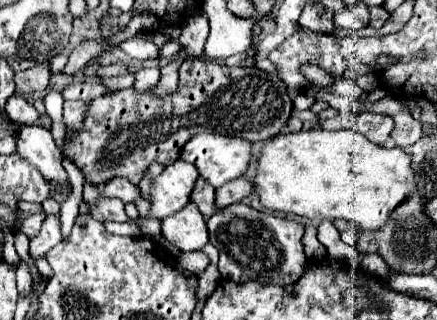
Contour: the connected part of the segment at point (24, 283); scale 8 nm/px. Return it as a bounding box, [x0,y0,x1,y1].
[17,262,31,296]

